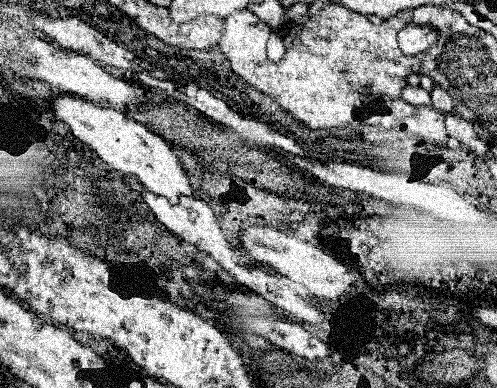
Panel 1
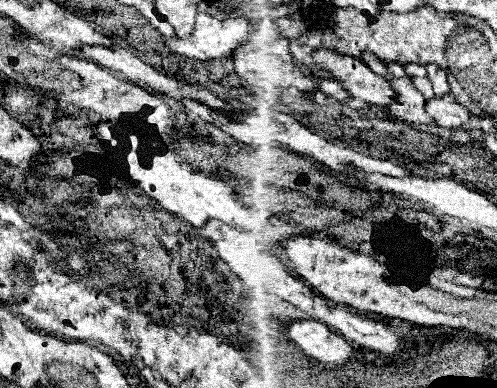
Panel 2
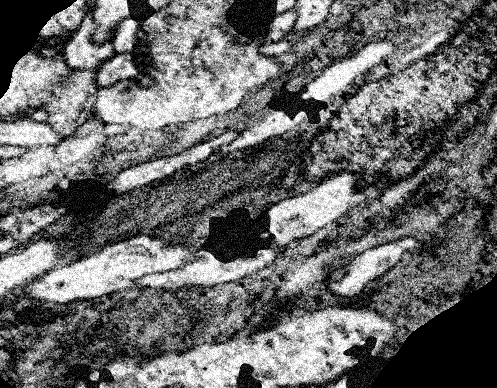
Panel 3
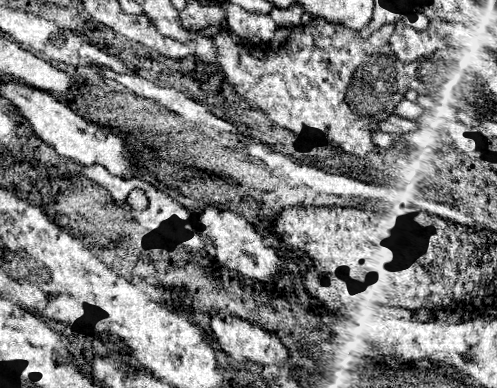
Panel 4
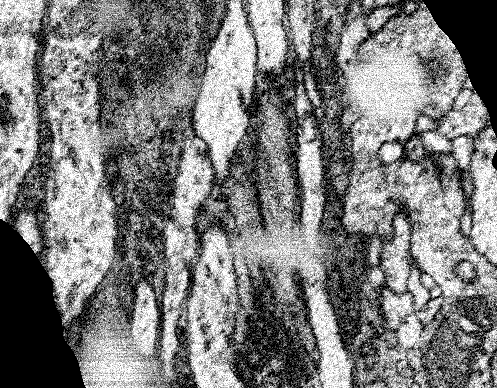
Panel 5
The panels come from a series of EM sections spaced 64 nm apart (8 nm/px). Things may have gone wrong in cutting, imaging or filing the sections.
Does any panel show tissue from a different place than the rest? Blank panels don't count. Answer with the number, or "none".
none

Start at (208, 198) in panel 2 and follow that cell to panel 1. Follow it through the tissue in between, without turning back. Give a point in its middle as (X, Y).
(132, 149)

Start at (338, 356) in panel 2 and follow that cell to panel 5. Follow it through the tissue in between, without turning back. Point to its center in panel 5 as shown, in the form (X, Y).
(145, 321)

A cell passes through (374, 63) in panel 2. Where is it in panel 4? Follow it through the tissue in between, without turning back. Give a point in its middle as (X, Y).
(408, 110)

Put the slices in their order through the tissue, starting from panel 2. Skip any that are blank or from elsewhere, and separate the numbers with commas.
2, 5, 1, 3, 4

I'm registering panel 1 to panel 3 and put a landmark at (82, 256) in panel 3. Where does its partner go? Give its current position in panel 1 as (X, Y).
(95, 104)

